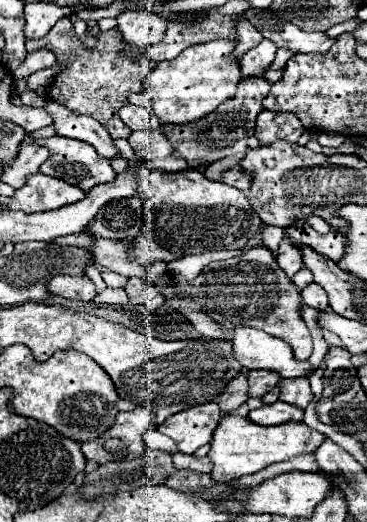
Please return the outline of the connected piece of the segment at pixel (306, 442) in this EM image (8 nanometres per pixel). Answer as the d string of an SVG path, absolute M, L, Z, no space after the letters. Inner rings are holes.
M223 415L221 421L217 423L215 431L213 431L211 451L207 455L213 463L211 479L213 479L213 483L237 481L239 477L249 475L249 473L257 473L271 463L285 461L285 459L291 459L297 455L313 453L313 449L317 449L323 439L325 439L323 433L307 427L303 421L263 427L263 425L255 425L247 417Z

